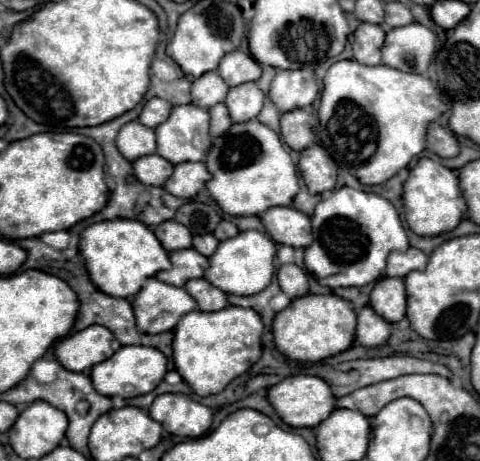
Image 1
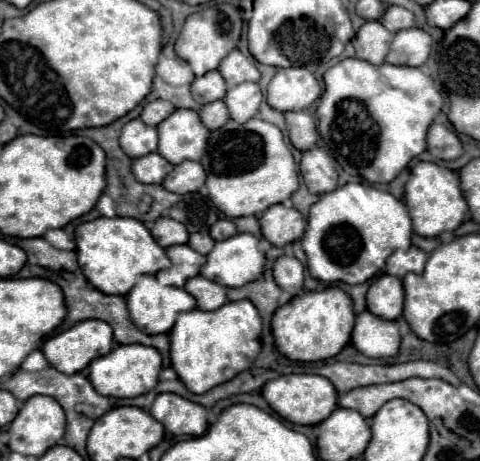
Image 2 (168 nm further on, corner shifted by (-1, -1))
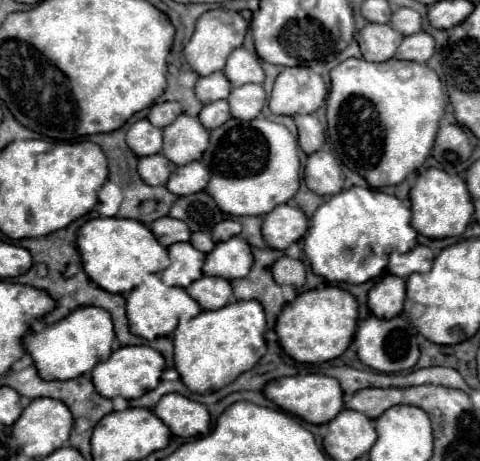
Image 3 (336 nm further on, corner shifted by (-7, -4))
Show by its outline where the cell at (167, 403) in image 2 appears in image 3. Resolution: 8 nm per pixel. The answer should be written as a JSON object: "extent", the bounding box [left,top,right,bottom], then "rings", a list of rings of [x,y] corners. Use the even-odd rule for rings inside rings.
{"extent":[154,393,210,437],"rings":[[[168,393],[160,399],[154,413],[178,437],[198,437],[210,433],[210,411],[206,405],[192,401],[180,393]]]}

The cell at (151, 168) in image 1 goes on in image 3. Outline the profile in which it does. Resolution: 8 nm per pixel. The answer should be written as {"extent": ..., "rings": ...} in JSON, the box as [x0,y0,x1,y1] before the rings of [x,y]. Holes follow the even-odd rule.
{"extent":[138,153,176,185],"rings":[[[160,153],[140,157],[138,161],[138,173],[148,185],[166,185],[168,177],[172,175],[172,169],[176,169],[176,165],[172,165],[172,161],[168,161]]]}

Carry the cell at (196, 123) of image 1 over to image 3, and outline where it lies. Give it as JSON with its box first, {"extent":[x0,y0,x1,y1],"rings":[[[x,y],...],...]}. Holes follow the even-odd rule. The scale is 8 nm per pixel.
{"extent":[164,115,208,165],"rings":[[[180,115],[172,125],[164,127],[164,157],[174,165],[198,161],[208,147],[208,129],[200,125],[198,117]]]}

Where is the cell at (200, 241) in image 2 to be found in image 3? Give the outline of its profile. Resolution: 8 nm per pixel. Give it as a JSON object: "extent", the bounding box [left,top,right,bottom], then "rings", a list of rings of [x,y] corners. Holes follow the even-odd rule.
{"extent":[190,231,214,253],"rings":[[[198,231],[198,233],[192,233],[190,237],[190,243],[200,249],[202,253],[210,253],[214,249],[214,241],[210,237],[210,233],[204,233],[204,231]]]}

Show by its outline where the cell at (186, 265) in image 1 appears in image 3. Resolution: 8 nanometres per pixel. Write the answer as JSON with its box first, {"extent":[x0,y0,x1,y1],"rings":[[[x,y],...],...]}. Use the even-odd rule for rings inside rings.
{"extent":[160,243,206,289],"rings":[[[176,243],[168,247],[168,253],[170,253],[170,267],[166,267],[160,273],[160,279],[166,285],[186,289],[192,281],[202,277],[202,265],[206,255],[194,249],[190,243]]]}

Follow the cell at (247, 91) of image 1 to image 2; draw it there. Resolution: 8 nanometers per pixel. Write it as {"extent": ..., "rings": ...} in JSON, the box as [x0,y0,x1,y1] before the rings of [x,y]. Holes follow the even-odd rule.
{"extent":[224,82,262,122],"rings":[[[242,82],[226,92],[224,102],[228,106],[232,120],[248,122],[258,112],[258,106],[262,102],[262,92],[256,82]]]}

